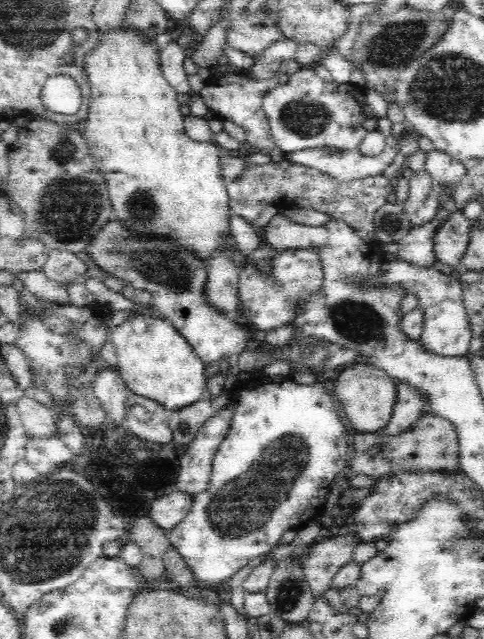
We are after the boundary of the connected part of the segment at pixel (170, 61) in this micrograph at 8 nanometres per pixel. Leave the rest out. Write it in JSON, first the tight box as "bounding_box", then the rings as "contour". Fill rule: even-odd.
{"bounding_box":[158,38,192,93],"contour":[[[172,38],[171,42],[159,53],[158,62],[162,76],[166,82],[174,88],[176,93],[192,93],[190,84],[188,84],[188,74],[184,72],[184,63],[186,59],[186,50]]]}

